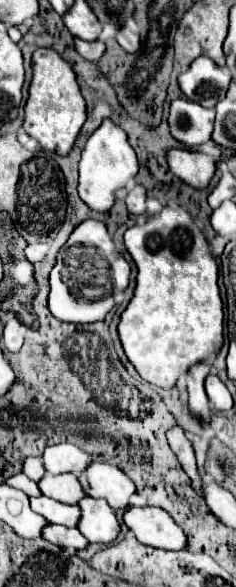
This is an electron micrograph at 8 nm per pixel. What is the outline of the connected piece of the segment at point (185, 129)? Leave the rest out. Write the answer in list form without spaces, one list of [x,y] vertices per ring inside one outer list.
[[[178,98],[170,104],[170,132],[186,146],[200,146],[212,140],[214,132],[214,110],[204,108],[196,102]]]

